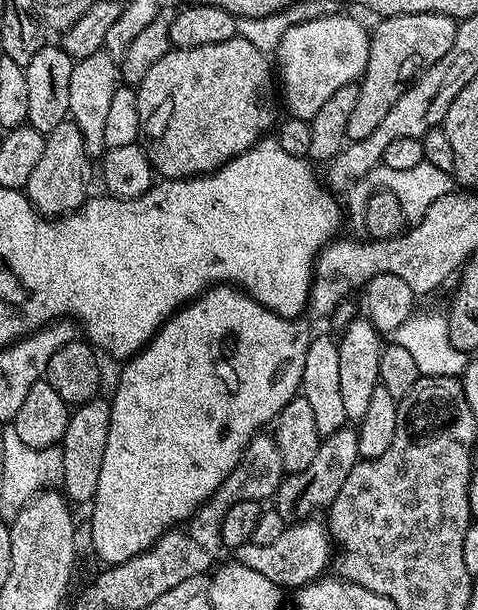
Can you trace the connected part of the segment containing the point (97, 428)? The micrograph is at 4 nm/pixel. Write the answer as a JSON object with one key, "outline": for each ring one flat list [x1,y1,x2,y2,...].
{"outline":[[104,397,88,399,70,414,67,421,67,429,59,444,61,453,59,483,62,483,60,486,70,504,92,504,99,489,99,469,103,469,103,449,107,449,107,433,111,425,109,404,110,400]]}

